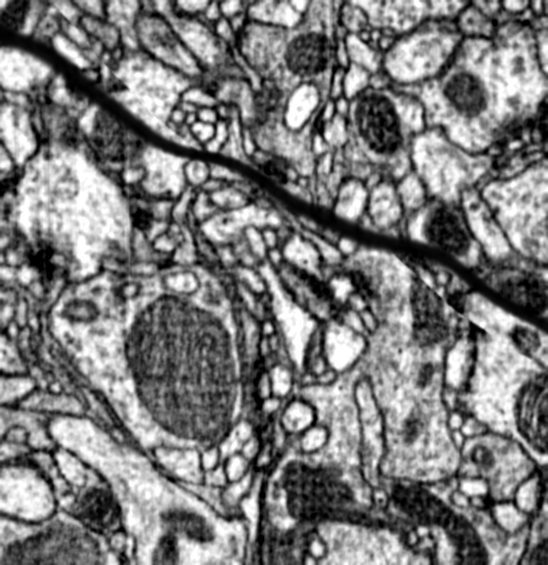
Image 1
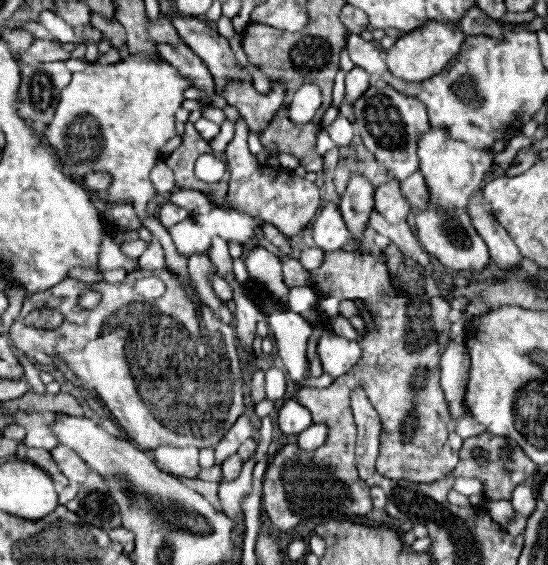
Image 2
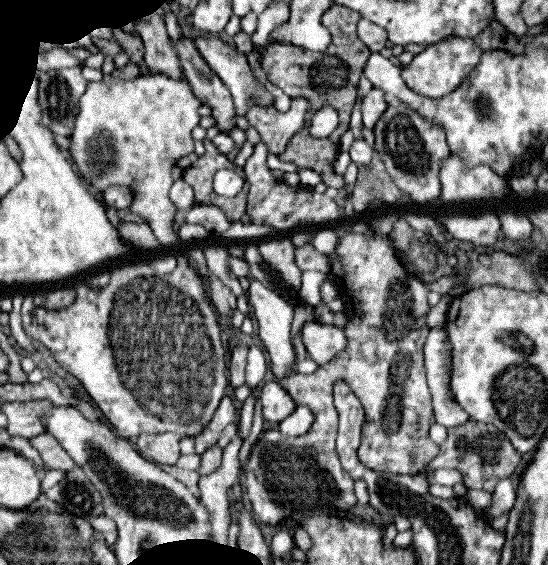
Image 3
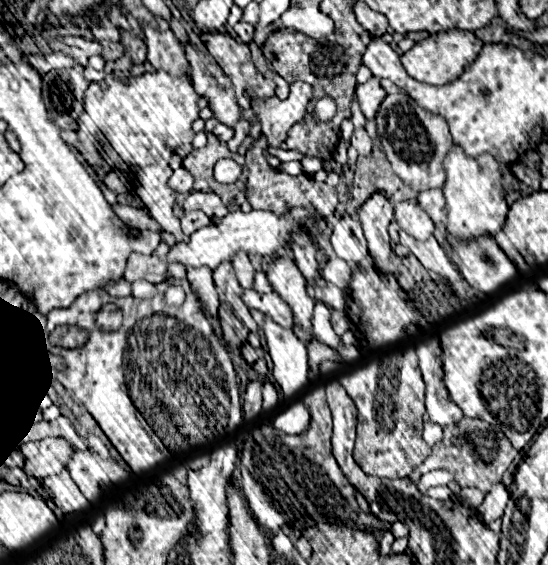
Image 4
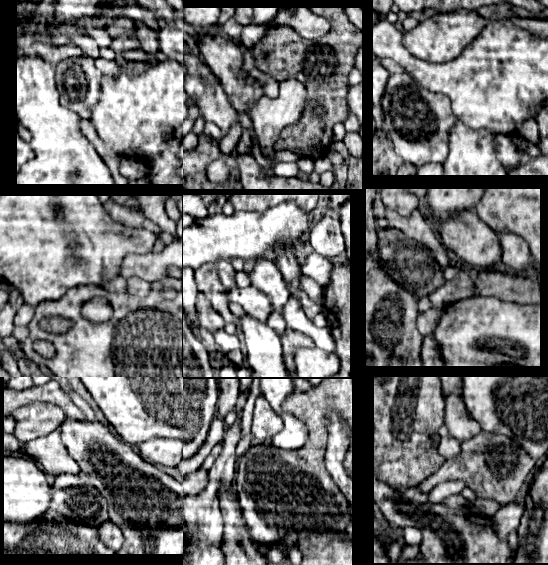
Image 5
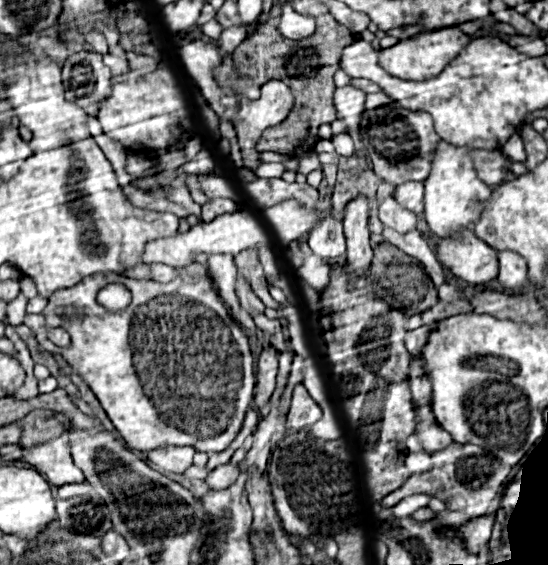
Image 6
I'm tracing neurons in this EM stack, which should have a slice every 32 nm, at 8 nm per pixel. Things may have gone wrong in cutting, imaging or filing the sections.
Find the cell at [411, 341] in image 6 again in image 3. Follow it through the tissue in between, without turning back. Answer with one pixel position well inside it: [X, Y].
[438, 316]

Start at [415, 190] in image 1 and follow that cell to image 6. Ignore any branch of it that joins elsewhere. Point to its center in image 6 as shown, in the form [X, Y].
[411, 194]

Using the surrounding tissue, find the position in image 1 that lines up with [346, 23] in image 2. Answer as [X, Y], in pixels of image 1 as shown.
[344, 22]

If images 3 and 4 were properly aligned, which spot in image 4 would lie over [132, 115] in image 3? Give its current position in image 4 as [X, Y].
[134, 109]

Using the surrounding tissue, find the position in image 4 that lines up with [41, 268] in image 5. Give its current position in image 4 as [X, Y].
[49, 274]

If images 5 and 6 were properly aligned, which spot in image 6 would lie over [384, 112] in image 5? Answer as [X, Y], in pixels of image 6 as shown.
[362, 132]

